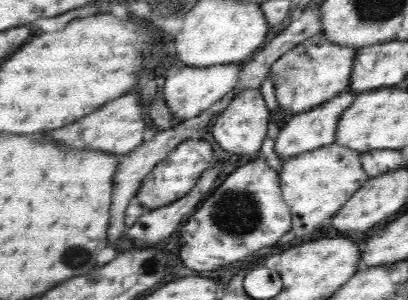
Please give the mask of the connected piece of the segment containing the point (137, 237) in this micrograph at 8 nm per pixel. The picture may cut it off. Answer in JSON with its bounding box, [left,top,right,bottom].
[128,162,222,245]

